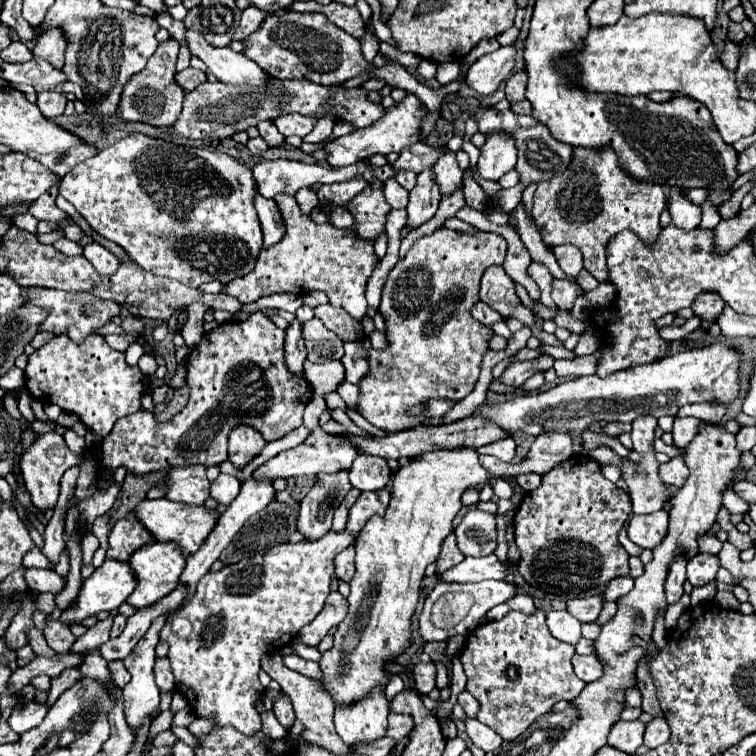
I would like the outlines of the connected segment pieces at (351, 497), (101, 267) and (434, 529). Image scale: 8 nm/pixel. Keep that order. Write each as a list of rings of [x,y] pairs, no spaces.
[[[351,488],[349,494],[345,496],[345,500],[339,504],[339,508],[335,510],[335,518],[333,518],[333,526],[331,530],[343,530],[345,528],[345,522],[347,522],[347,514],[349,514],[349,508],[355,504],[355,500],[359,498],[359,490]]]
[[[97,242],[87,244],[83,254],[85,254],[85,258],[93,264],[93,268],[95,268],[99,274],[103,274],[103,276],[115,274],[117,268],[119,268],[119,264],[121,264],[117,256],[113,256],[107,248],[103,248],[103,246],[97,244]]]
[[[471,448],[433,450],[415,458],[411,464],[403,466],[399,472],[393,474],[391,480],[393,492],[385,516],[373,516],[363,528],[363,532],[357,536],[355,542],[357,572],[349,582],[351,584],[351,594],[347,596],[349,612],[335,632],[333,648],[327,650],[319,660],[321,670],[325,674],[323,684],[331,692],[333,700],[345,704],[351,700],[355,702],[377,684],[389,682],[389,674],[383,672],[383,664],[401,654],[411,642],[411,616],[419,600],[419,586],[425,576],[425,568],[437,560],[441,542],[445,540],[447,534],[453,532],[453,518],[461,510],[461,494],[469,486],[481,486],[487,480],[489,472],[481,466],[477,452]]]

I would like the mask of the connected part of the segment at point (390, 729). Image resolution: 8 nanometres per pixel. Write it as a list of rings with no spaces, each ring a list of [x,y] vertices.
[[[389,714],[389,726],[387,726],[387,736],[395,740],[395,744],[401,744],[403,738],[409,734],[413,728],[411,716],[405,714]]]

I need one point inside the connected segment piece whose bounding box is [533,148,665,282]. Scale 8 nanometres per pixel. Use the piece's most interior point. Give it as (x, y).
(594, 200)

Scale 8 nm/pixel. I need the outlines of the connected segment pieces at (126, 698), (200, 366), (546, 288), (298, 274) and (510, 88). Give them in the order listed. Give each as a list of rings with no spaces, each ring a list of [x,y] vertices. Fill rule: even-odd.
[[[167,614],[159,616],[157,620],[153,620],[153,624],[147,630],[147,634],[139,640],[139,644],[123,660],[123,664],[127,666],[127,670],[131,674],[131,682],[123,688],[123,706],[125,706],[125,720],[127,720],[129,728],[133,728],[133,730],[137,730],[143,724],[143,720],[149,718],[159,708],[159,702],[161,702],[161,692],[159,692],[159,688],[155,684],[153,664],[155,664],[155,646],[159,642],[159,630],[163,628],[165,620],[167,620]]]
[[[255,312],[247,320],[225,322],[209,334],[203,334],[201,342],[185,360],[187,386],[191,390],[189,404],[167,424],[157,424],[147,410],[117,420],[111,434],[99,446],[99,470],[117,470],[123,464],[129,472],[147,474],[171,470],[179,464],[215,466],[227,460],[227,436],[239,424],[259,430],[267,442],[299,428],[311,390],[305,380],[291,376],[287,370],[283,342],[285,330],[277,328],[263,312]],[[251,364],[259,366],[263,376],[247,376]]]
[[[531,262],[531,266],[529,266],[529,276],[531,276],[531,278],[539,284],[539,288],[541,288],[540,302],[550,308],[557,308],[551,298],[551,282],[553,282],[553,276],[549,274],[547,266],[543,266],[543,264],[539,264],[539,262]]]
[[[275,196],[275,202],[287,228],[285,238],[267,250],[263,248],[257,258],[255,270],[239,280],[231,280],[225,294],[239,298],[239,302],[253,302],[275,292],[303,294],[321,290],[329,296],[331,306],[343,308],[353,320],[363,320],[363,316],[367,314],[367,280],[379,264],[373,242],[359,238],[349,228],[337,228],[331,222],[317,224],[309,214],[303,214],[299,210],[295,196]]]
[[[517,72],[507,80],[505,94],[507,94],[507,100],[511,104],[521,102],[525,98],[525,90],[527,90],[527,74],[525,72]]]

